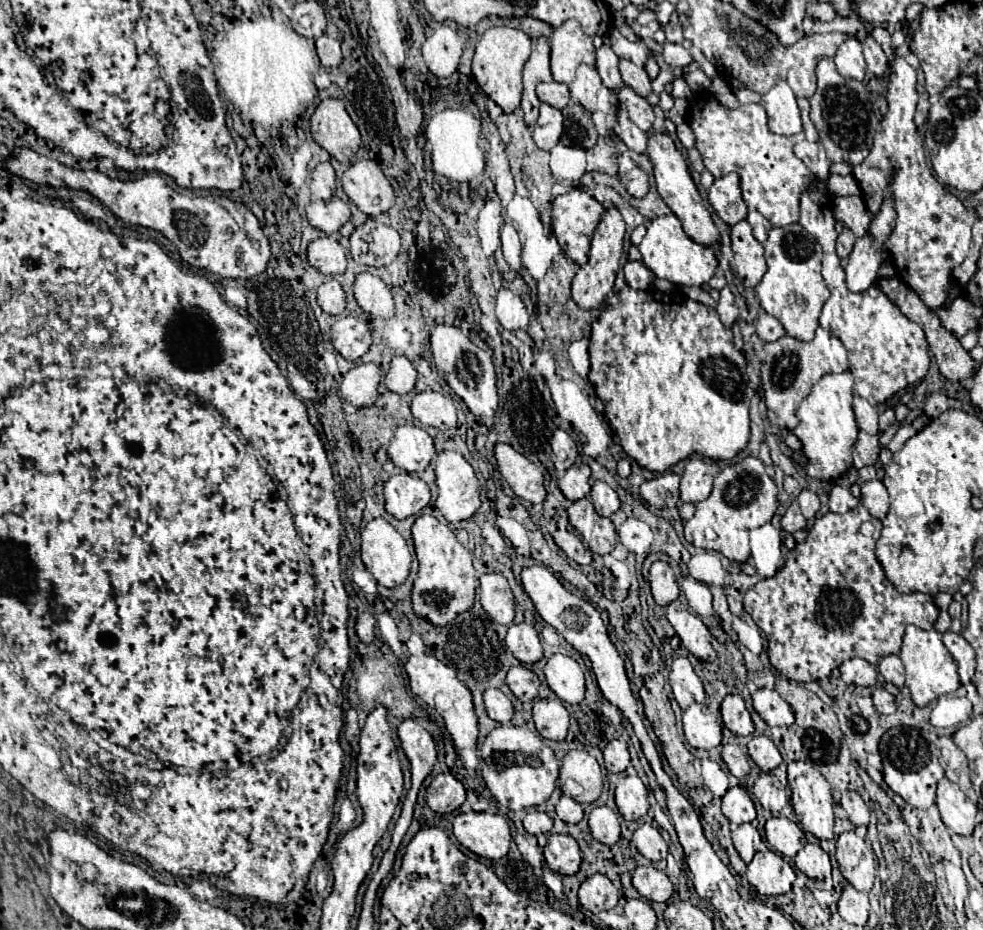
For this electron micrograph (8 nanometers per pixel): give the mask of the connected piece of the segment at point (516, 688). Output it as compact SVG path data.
M514 666L508 670L506 684L514 692L514 696L522 702L530 702L536 698L538 688L540 688L540 678L526 666Z

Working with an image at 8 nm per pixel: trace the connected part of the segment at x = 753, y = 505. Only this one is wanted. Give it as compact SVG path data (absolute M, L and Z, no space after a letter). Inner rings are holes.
M746 456L744 460L718 472L712 494L696 504L696 514L684 524L684 536L698 548L718 550L734 562L744 562L750 556L748 534L752 528L772 520L776 512L776 496L778 488L766 474L764 464L758 458Z

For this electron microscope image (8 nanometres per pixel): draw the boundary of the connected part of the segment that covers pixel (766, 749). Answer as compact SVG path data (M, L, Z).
M754 736L748 742L748 752L750 752L750 758L760 766L762 772L770 772L782 762L778 746L768 736Z

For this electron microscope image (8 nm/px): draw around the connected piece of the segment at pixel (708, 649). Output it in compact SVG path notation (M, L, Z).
M674 600L668 604L666 618L674 626L676 634L680 636L682 644L700 660L714 660L716 650L710 644L710 632L708 626L702 622L702 618L680 600Z

